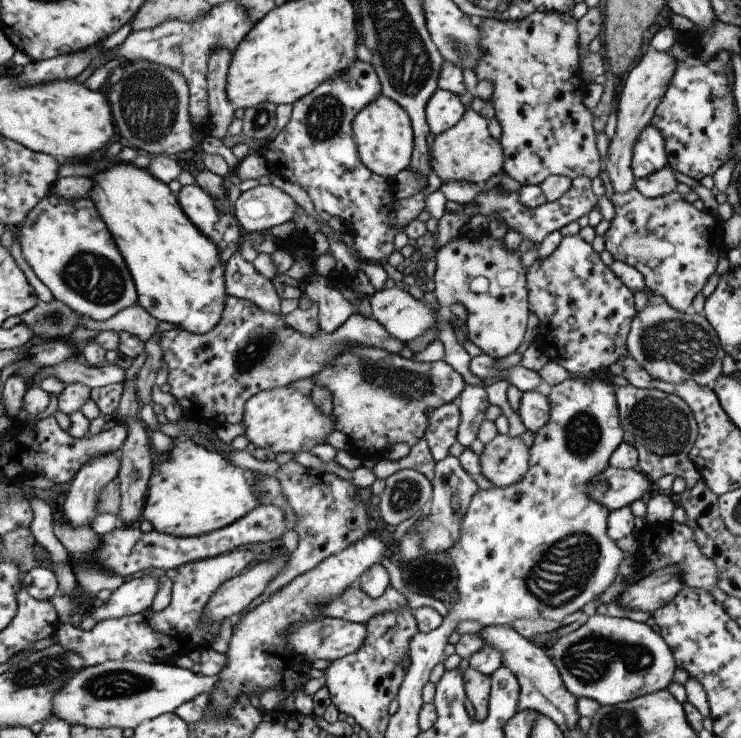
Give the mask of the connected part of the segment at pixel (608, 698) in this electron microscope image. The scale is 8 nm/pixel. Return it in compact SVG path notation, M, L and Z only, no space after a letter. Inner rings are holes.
M592 615L576 630L553 639L551 660L565 688L577 699L585 697L600 705L614 705L632 698L666 689L672 682L676 666L671 651L659 633L653 632L650 622L640 623L627 618Z

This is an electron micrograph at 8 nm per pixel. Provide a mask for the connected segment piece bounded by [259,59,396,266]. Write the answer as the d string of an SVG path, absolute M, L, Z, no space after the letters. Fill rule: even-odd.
M355 59L354 62L351 61L349 68L335 73L311 92L296 100L292 104L291 116L283 129L266 141L259 150L265 159L268 172L303 188L317 213L324 210L331 217L351 222L354 254L361 261L379 266L387 264L388 256L395 251L393 247L395 231L387 223L387 216L395 207L396 200L392 193L391 181L369 172L360 161L352 137L351 121L359 110L380 94L378 76L373 67L368 62Z

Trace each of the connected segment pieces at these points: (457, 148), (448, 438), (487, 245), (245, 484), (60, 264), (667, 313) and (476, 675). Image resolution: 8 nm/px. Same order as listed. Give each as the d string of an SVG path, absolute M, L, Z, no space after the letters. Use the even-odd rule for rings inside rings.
M469 108L451 128L434 135L428 146L428 164L441 185L449 181L467 181L481 186L487 178L501 172L502 152L498 142L489 136L486 124L483 117Z
M454 401L442 404L428 412L428 425L424 438L435 463L449 455L449 446L456 440L459 417Z
M486 231L476 237L459 236L440 247L434 247L434 250L435 269L432 280L438 306L449 302L458 302L464 306L466 337L486 355L498 359L514 352L525 338L530 313L526 273L520 263L519 251L505 249L502 239L495 239ZM473 278L488 280L487 290L477 294L471 292L469 282Z
M185 436L174 437L172 449L152 463L141 518L147 520L154 531L174 537L196 537L219 530L259 505L252 486L257 479L264 476L233 466L223 460L219 452L208 451L201 444L193 443Z
M49 192L27 212L15 234L22 257L33 274L48 288L55 301L65 304L75 314L101 323L121 309L136 304L136 290L130 272L117 252L110 232L96 212L95 205L88 198L65 200Z
M659 295L647 296L646 306L636 313L626 334L628 356L652 379L678 385L692 380L705 387L721 375L724 350L719 348L718 336L703 314L693 311L677 312Z
M467 667L461 675L464 695L473 706L474 718L482 721L488 709L490 675L481 674L471 667Z

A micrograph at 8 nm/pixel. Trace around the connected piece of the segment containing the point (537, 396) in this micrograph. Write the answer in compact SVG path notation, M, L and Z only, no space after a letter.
M523 391L521 393L516 413L526 430L532 433L538 431L547 422L548 412L547 397L537 391Z

